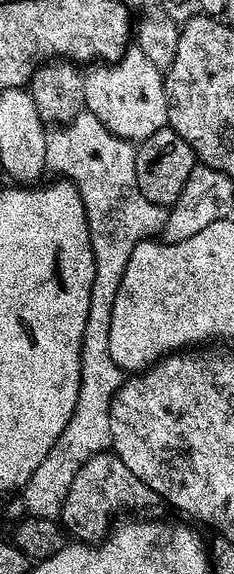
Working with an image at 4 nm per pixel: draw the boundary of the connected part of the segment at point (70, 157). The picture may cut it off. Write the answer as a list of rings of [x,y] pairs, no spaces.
[[[90,112],[80,113],[69,125],[53,128],[46,139],[46,170],[49,174],[59,175],[75,185],[82,195],[82,203],[88,220],[90,243],[94,251],[94,287],[90,291],[90,315],[86,319],[86,331],[82,339],[82,363],[80,364],[80,386],[78,387],[78,403],[74,403],[74,415],[70,415],[70,423],[66,423],[66,431],[58,435],[58,443],[50,447],[50,455],[38,463],[38,471],[30,475],[24,484],[22,496],[24,505],[33,517],[59,518],[62,503],[70,491],[70,483],[74,483],[74,475],[84,463],[94,455],[105,452],[110,445],[110,407],[122,384],[122,370],[114,363],[110,345],[110,321],[114,315],[114,299],[118,295],[118,287],[122,283],[122,275],[126,271],[126,263],[130,263],[130,255],[134,255],[134,247],[138,243],[155,238],[168,222],[168,209],[163,205],[150,203],[146,195],[138,187],[136,174],[136,150],[133,142],[114,135]]]

